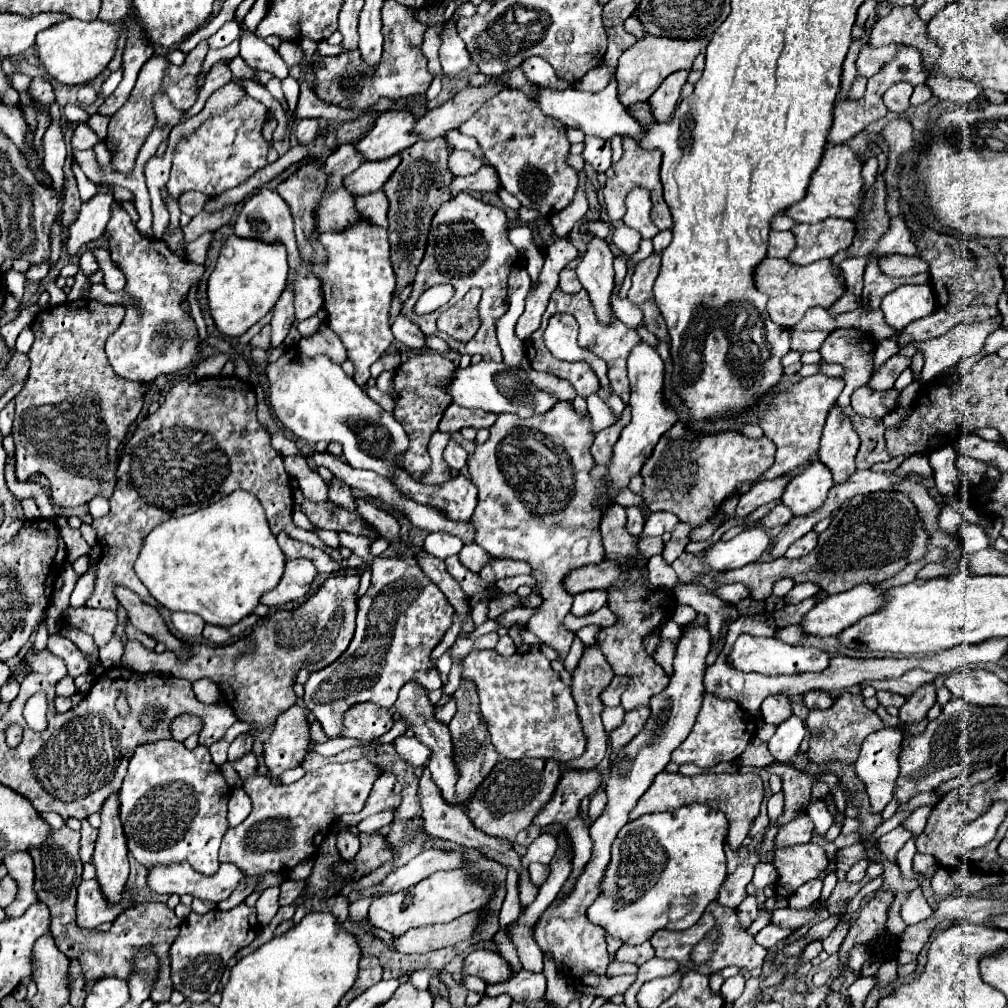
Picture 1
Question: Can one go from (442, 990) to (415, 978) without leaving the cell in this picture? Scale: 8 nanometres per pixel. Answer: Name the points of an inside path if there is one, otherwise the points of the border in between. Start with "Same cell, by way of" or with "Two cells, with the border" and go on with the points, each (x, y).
Two cells, with the border (428, 990), (430, 978), (434, 978), (434, 976), (441, 977)

